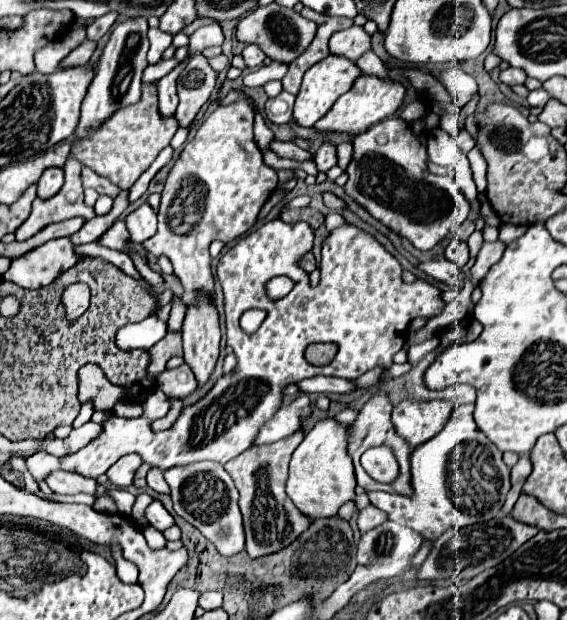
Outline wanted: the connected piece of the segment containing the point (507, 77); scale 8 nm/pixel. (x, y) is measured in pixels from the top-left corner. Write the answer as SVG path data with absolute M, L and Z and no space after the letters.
M508 67L504 71L500 71L500 81L508 87L514 87L514 85L522 85L526 81L526 73L520 73L520 69L514 69L514 67Z

